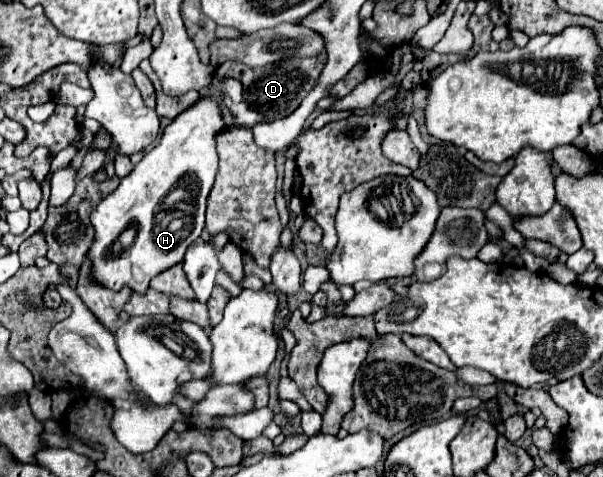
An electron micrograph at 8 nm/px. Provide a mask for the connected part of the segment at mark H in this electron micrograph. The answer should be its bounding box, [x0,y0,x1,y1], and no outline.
[88,78,242,292]

